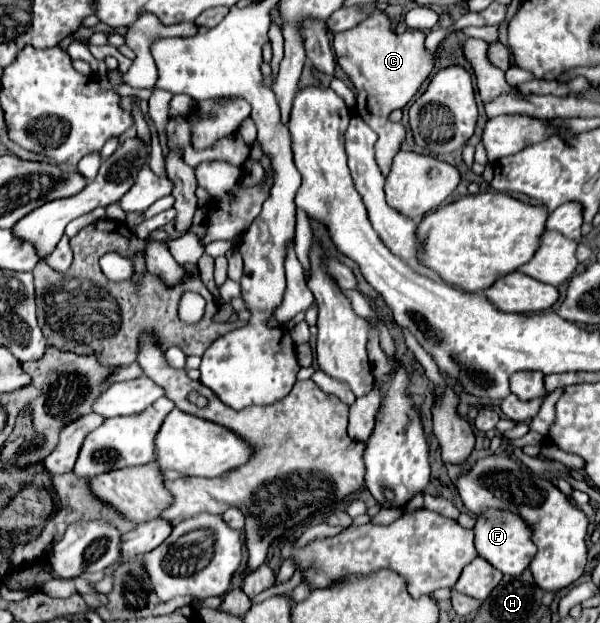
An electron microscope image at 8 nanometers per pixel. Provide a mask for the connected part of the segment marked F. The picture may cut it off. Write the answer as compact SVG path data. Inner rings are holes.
M502 510L490 512L490 514L476 520L474 534L476 534L478 554L484 560L488 560L502 574L518 576L528 568L528 564L534 558L534 544L530 540L530 528L526 528L524 520L520 520L520 516L516 516L516 514L502 512Z

